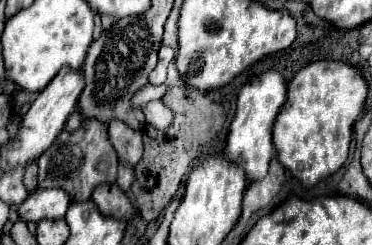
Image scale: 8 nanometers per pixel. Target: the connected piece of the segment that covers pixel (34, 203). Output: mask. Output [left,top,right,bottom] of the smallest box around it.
[18,189,70,221]

